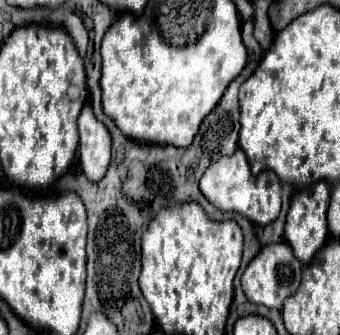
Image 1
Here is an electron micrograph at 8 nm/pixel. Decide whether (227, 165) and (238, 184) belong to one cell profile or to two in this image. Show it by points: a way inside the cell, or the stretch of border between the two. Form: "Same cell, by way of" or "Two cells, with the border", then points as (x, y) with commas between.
Same cell, by way of (234, 180)

